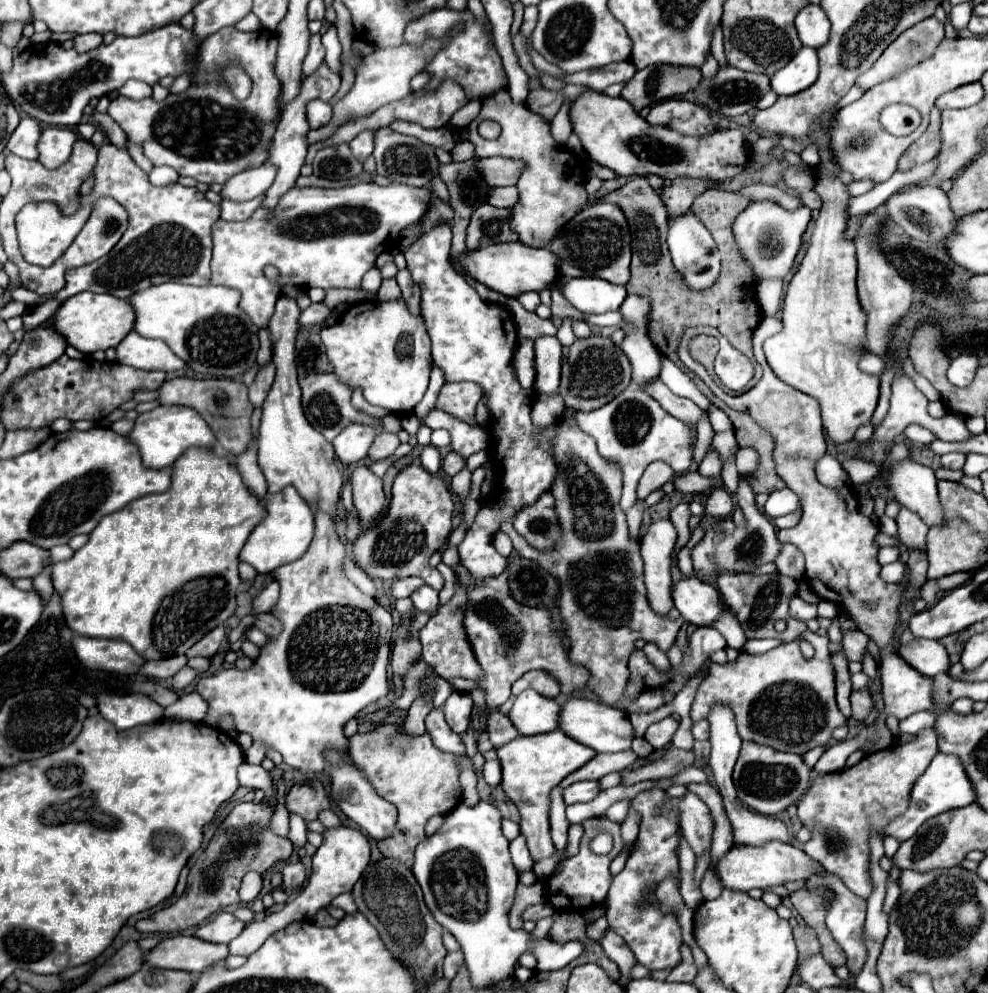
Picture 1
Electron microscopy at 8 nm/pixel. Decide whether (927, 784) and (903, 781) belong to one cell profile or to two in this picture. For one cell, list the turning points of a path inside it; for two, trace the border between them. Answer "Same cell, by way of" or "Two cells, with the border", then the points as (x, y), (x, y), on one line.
Two cells, with the border (885, 836), (884, 827), (907, 811), (913, 786), (916, 785), (917, 780), (926, 772), (933, 758), (940, 753)

